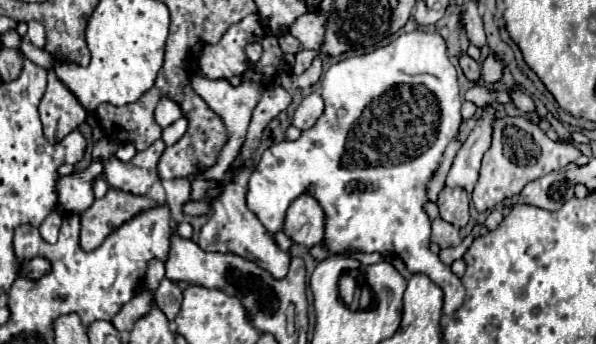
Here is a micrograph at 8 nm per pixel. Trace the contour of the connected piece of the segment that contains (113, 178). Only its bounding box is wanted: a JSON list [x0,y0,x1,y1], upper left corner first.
[104,141,164,195]

